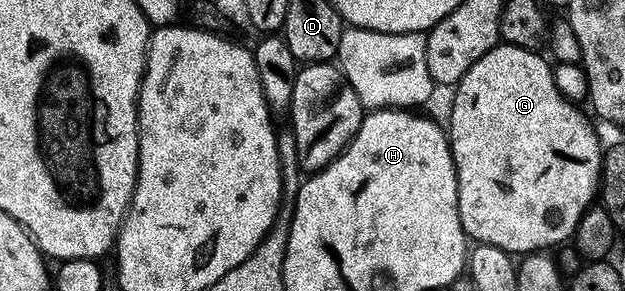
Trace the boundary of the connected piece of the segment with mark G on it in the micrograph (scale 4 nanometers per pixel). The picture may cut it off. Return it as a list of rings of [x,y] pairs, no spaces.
[[[497,43],[454,87],[456,93],[452,97],[452,114],[448,117],[446,132],[448,144],[452,147],[452,161],[456,165],[456,186],[458,187],[458,211],[460,222],[465,234],[473,242],[481,245],[493,245],[499,249],[505,249],[513,255],[527,255],[537,251],[551,250],[551,245],[563,246],[573,236],[582,219],[583,213],[597,200],[598,190],[601,188],[601,158],[602,146],[592,130],[592,125],[579,113],[577,106],[567,101],[558,91],[558,85],[554,83],[552,74],[553,66],[547,56],[539,57],[541,54],[534,49],[523,49],[513,45]]]

